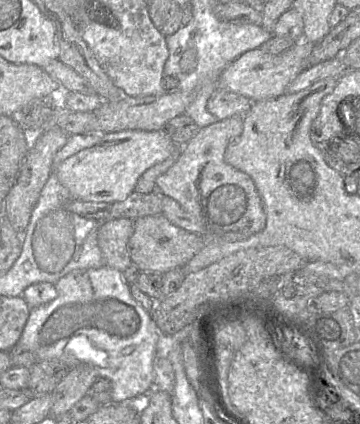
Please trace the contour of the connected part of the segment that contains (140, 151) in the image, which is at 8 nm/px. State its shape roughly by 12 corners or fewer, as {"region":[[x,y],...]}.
{"region":[[163,130],[110,132],[55,167],[73,199],[114,203],[177,148]]}

